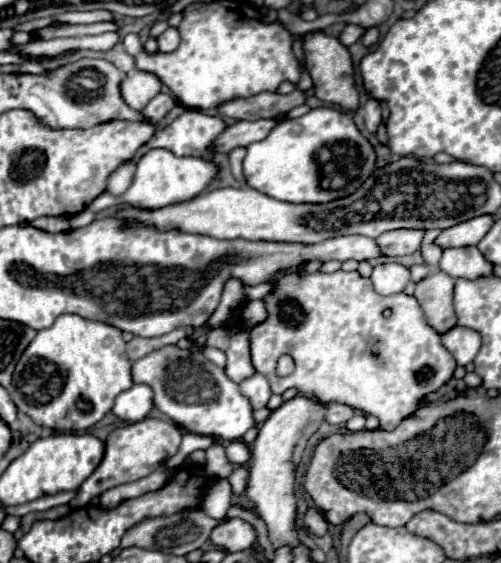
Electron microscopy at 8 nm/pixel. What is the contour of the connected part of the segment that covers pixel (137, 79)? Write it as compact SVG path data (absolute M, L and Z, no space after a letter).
M130 71L124 81L120 83L120 91L122 91L122 97L124 101L136 109L136 111L142 111L142 107L146 107L146 103L158 95L162 89L162 83L160 79L154 75L154 73L148 73L148 71Z

